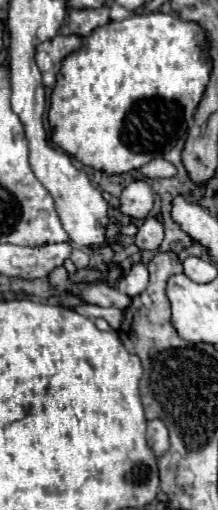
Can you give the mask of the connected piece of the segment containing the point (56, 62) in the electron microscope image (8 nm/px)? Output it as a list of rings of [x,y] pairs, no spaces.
[[[56,35],[54,39],[38,45],[36,63],[40,67],[40,73],[42,73],[46,87],[52,87],[56,83],[56,73],[62,65],[62,59],[68,53],[78,51],[80,47],[82,47],[82,39],[76,35]]]

